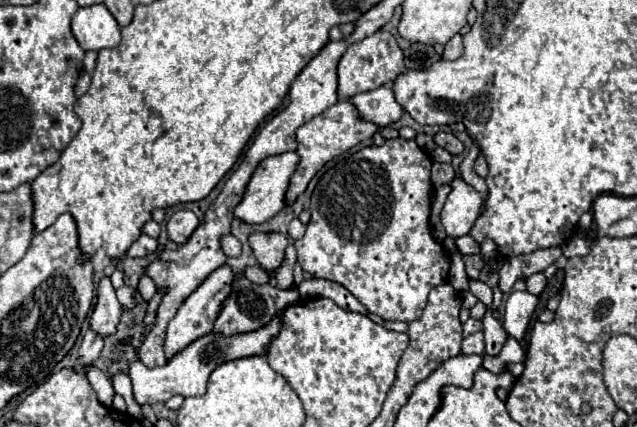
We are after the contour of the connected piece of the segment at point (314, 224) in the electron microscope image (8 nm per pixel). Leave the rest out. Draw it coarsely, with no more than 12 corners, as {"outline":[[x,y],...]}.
{"outline":[[398,137],[316,183],[298,263],[418,319],[450,257]]}

